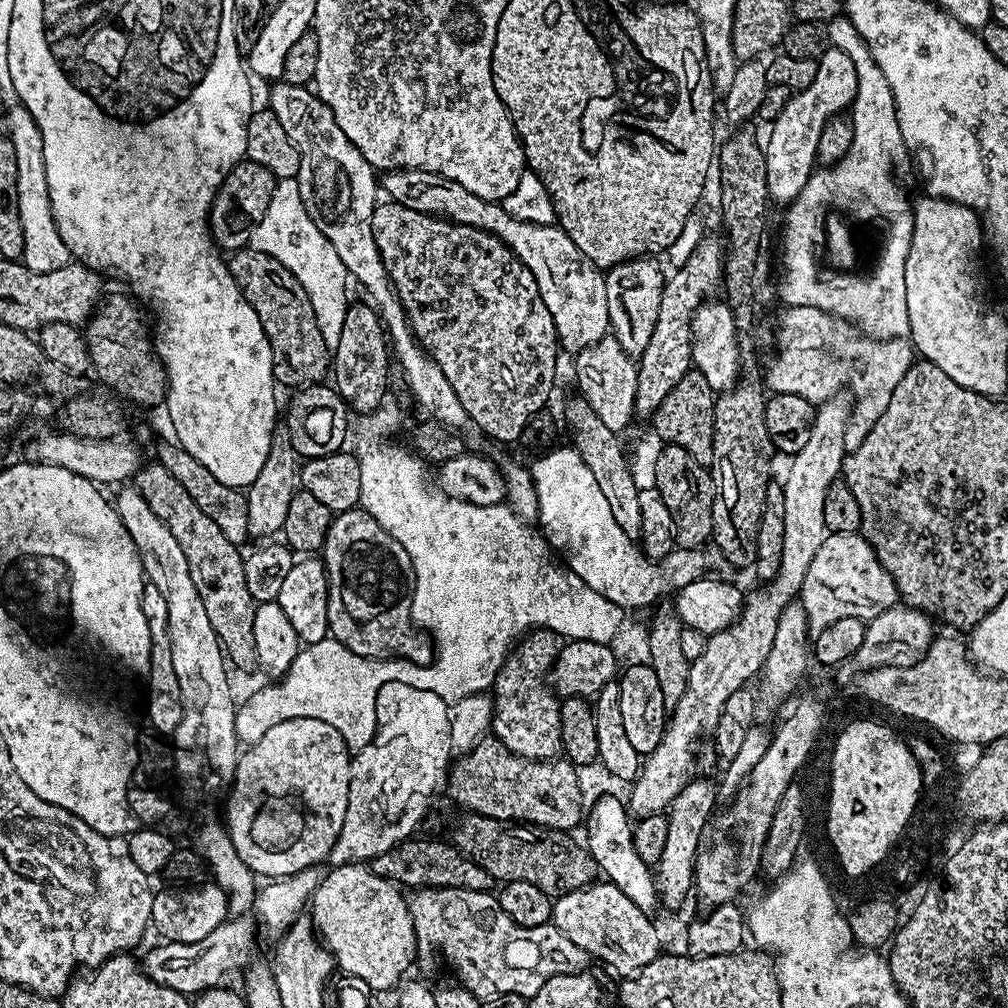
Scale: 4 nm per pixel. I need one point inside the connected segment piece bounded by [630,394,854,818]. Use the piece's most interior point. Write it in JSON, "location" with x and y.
{"location":[736,654]}

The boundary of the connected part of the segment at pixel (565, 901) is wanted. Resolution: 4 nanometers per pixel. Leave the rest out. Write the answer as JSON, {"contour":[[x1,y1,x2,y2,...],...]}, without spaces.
{"contour":[[593,882,568,892,552,906,551,923,557,930,566,934,574,946,586,950,593,961,609,964,624,978,641,972,655,956,661,955,653,921,651,915,643,913,618,886,609,882]]}

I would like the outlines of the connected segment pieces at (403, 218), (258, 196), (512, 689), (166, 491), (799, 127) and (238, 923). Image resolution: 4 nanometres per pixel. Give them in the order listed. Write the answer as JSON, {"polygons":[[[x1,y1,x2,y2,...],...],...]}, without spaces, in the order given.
{"polygons":[[[377,203,372,215,372,233,380,256,384,259,388,277,392,279,392,287,395,288,404,307,404,313,408,316,408,325,416,336,416,343,421,344,428,356,434,362,438,362,438,366,442,366,442,374,446,374,450,386,454,386,454,394,458,394,462,406,466,406,469,421,473,425,477,424,492,440,501,440,504,444,510,443,511,440,519,441,523,428,530,421,531,416,545,409,547,394,550,393,554,382,555,358,558,353,554,318,550,318,550,310,546,310,546,302,542,302,542,294,538,290,538,282,534,274,530,274,530,270,526,270,522,261,496,236,474,226,462,226,452,223,451,220,422,214,418,210,410,210,401,204]],[[247,158,236,164,230,174,226,174,222,186,216,192,216,199,212,201,210,213,212,239,221,249,249,247,254,226,262,222,266,209,270,206,270,198,274,198,276,182,276,176,270,174,266,166,258,166,258,162]],[[534,628,531,632,525,632,516,641,504,665,498,670,494,685,494,711,492,714,491,735,501,740,516,756,527,760,550,760,561,751,560,746,560,702,551,687,544,688,544,679,549,679,553,671,558,654,564,648,565,641,557,632,551,632,549,628]],[[159,462,145,463,134,477,134,486,146,498,150,510,170,526,170,534,182,546,182,554,186,554,186,562,190,562,190,578,202,594,202,606,206,606,206,614,210,617,210,626,214,626,214,634,218,634,224,655,231,667,257,667,254,650,254,614,257,601,252,599,250,590,246,590,246,574,244,573,244,556,241,549,222,530,218,530,218,522,210,518,199,508,198,502,190,498,190,490,166,470]],[[831,46,817,60,817,73,814,80,800,91,793,91,785,109,778,114,776,120,770,124,772,133,768,136,768,144,764,148,766,158,766,182,768,183,768,195,773,201,784,200,790,202,806,186,814,169,817,167,816,151,818,150,818,138,822,138,822,126,826,126,831,120,837,119,841,114,851,109,856,91,858,90,858,70,854,70,854,62,850,62,850,54,846,54,843,48]],[[244,914,229,918,218,926,218,930,214,930,214,934,206,934,206,938,199,942,160,942,157,948,145,954,144,960,142,956,143,971,154,982,185,994,199,994,207,988,217,987,223,976,247,969,253,959,252,924,248,918]]]}

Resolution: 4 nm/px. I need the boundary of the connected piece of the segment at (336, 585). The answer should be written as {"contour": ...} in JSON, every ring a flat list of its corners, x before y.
{"contour":[[357,506,333,517,322,559,328,572,329,635,337,639,340,632,360,632,360,640,364,640,368,648,353,648,351,652,369,660,401,656,416,665,427,665,420,660,420,652,432,643,425,633,416,629,411,619,416,575,405,547,379,526,368,511]]}

